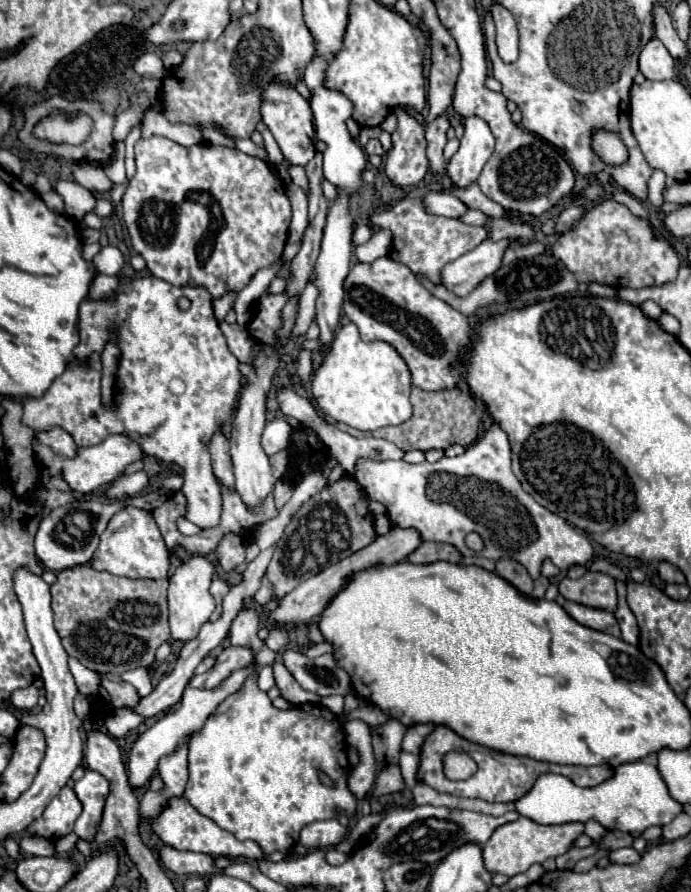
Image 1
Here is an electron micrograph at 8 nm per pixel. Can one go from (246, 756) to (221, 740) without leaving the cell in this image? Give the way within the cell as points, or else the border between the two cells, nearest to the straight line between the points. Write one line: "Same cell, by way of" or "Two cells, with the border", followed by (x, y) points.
Same cell, by way of (237, 746)

